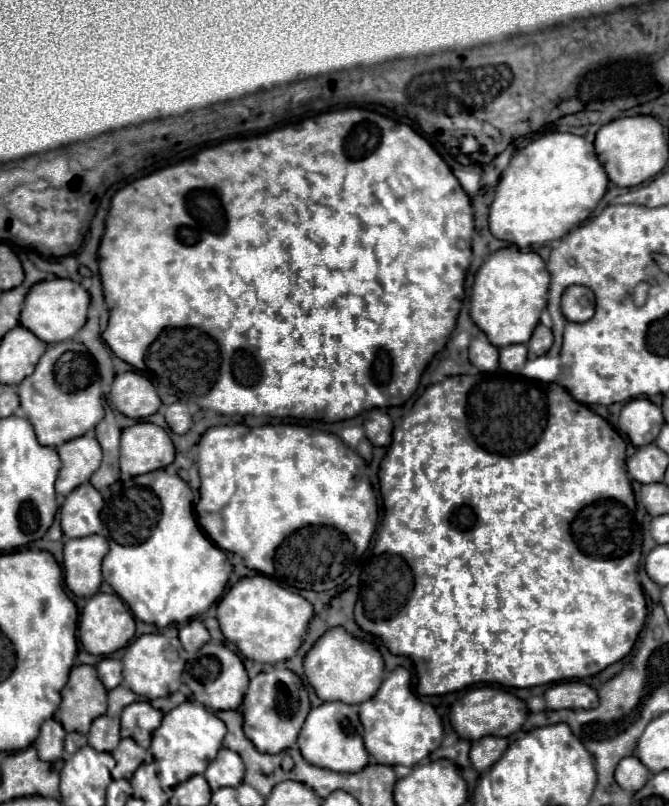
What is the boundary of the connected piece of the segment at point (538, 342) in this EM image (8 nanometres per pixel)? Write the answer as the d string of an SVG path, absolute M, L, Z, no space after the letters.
M539 323L527 343L528 358L535 359L535 357L545 355L551 349L551 345L553 345L553 333L551 333L551 329Z

